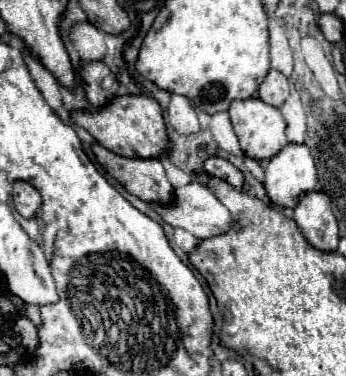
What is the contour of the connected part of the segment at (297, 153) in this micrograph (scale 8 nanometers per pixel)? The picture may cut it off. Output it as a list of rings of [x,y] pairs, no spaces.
[[[290,143],[264,163],[264,189],[278,207],[294,209],[304,193],[316,189],[316,165],[306,145]]]

